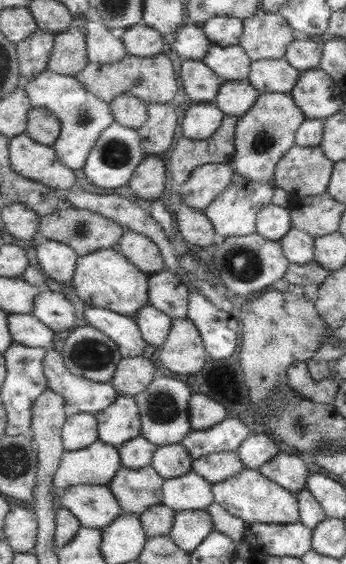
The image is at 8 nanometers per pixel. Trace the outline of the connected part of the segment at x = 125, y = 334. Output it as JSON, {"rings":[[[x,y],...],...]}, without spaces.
{"rings":[[[87,306],[85,310],[86,325],[99,328],[111,336],[124,358],[143,355],[147,340],[141,337],[139,324],[134,317],[111,311],[109,308]]]}

